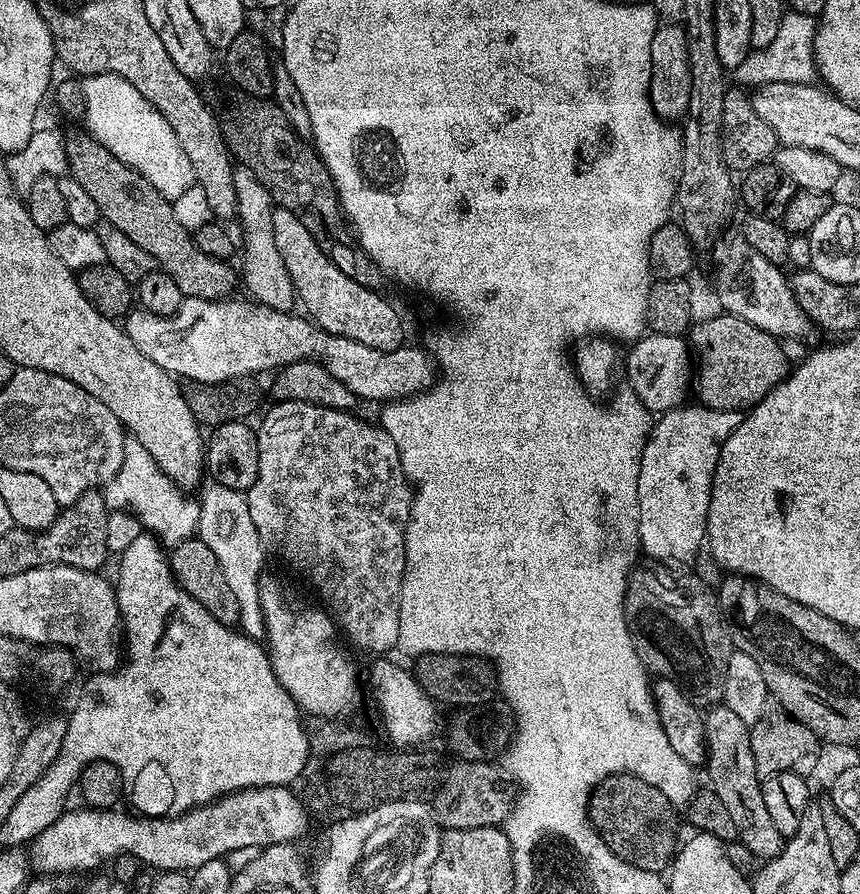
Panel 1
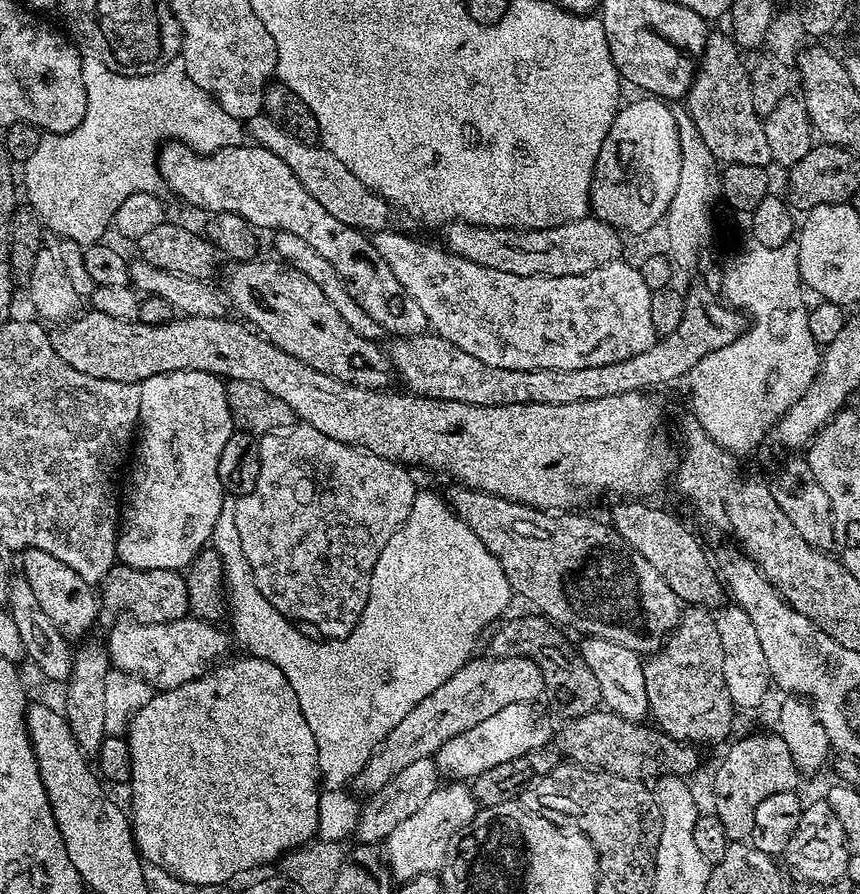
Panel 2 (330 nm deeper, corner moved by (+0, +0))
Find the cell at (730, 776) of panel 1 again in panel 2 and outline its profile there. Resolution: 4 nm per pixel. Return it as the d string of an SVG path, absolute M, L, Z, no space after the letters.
M688 606L681 611L680 621L676 623L672 635L665 640L663 648L651 653L644 660L644 677L648 711L655 727L661 732L696 746L720 743L723 745L733 735L731 732L734 705L730 690L726 690L726 678L722 674L722 638L718 638L716 617L707 607Z

